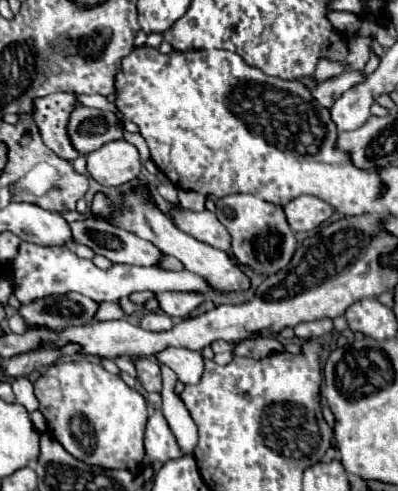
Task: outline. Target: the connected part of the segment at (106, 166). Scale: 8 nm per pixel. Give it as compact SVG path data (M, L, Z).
M125 139L105 143L87 155L87 171L101 185L123 185L141 171L139 151Z

